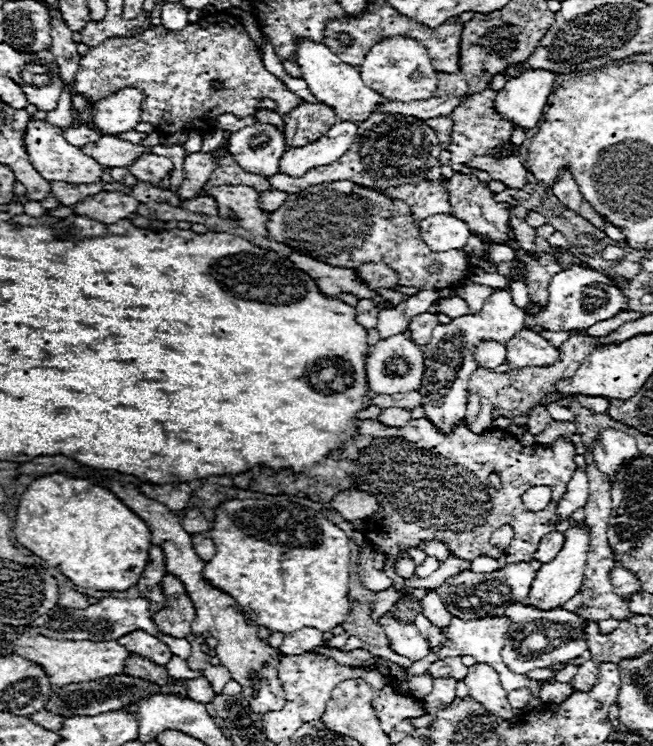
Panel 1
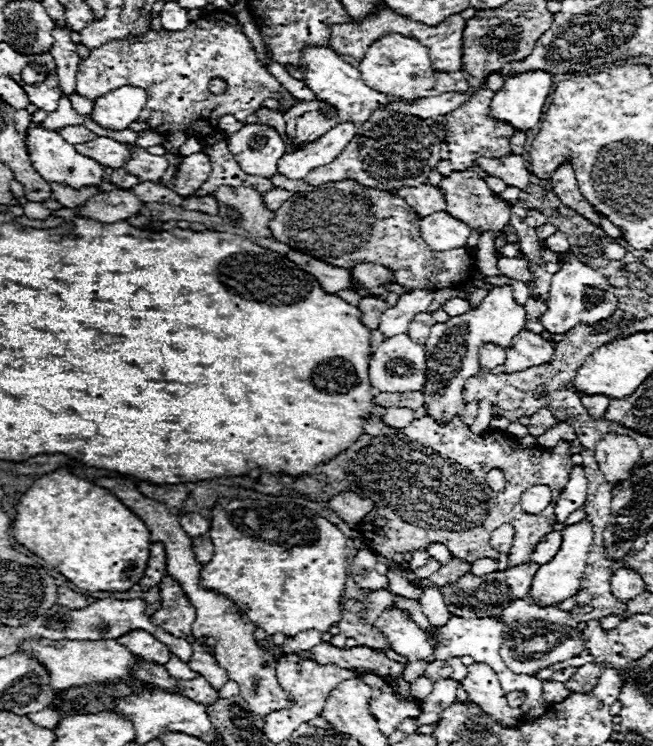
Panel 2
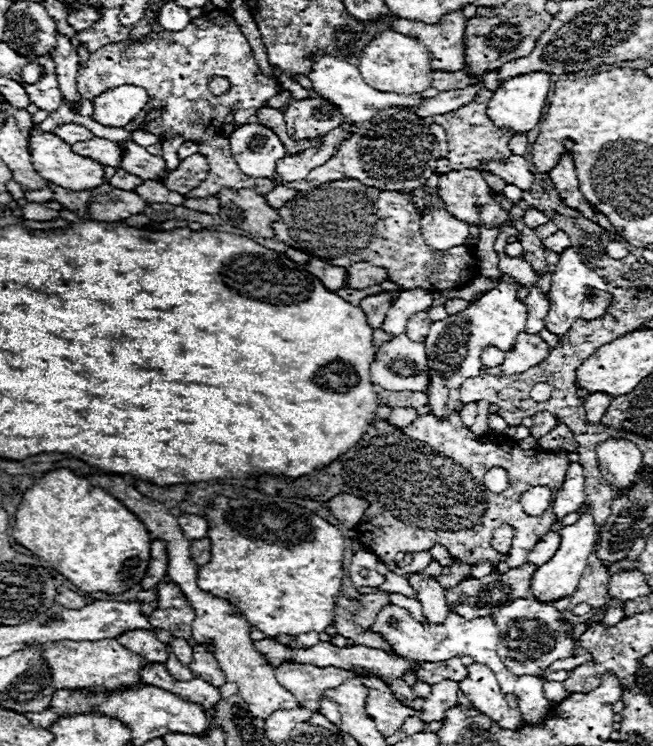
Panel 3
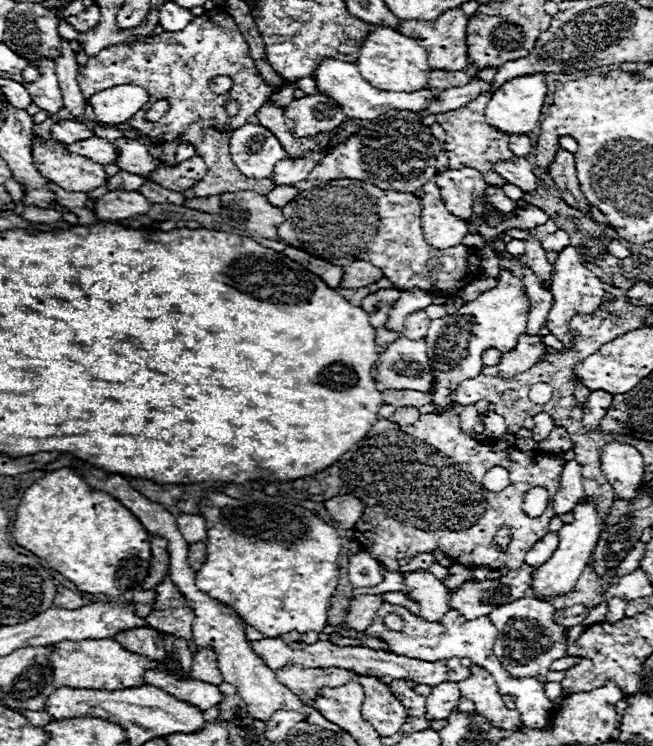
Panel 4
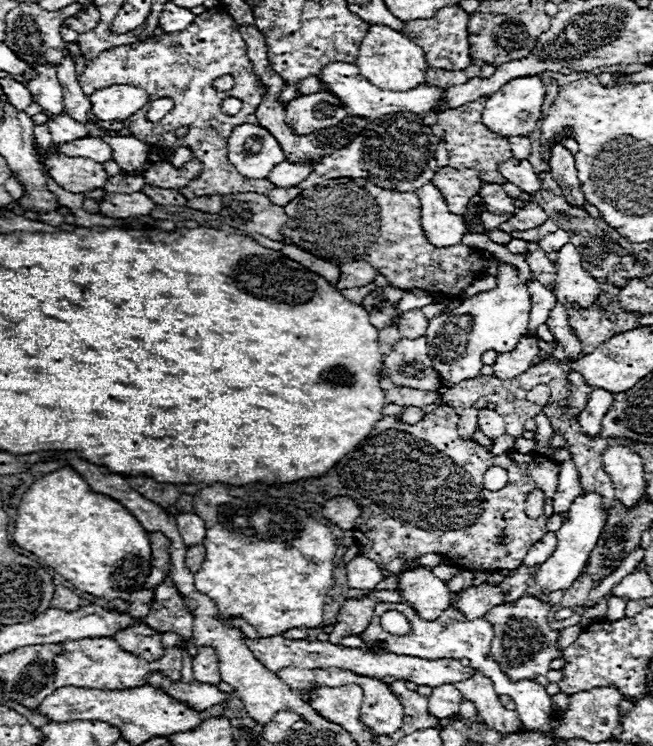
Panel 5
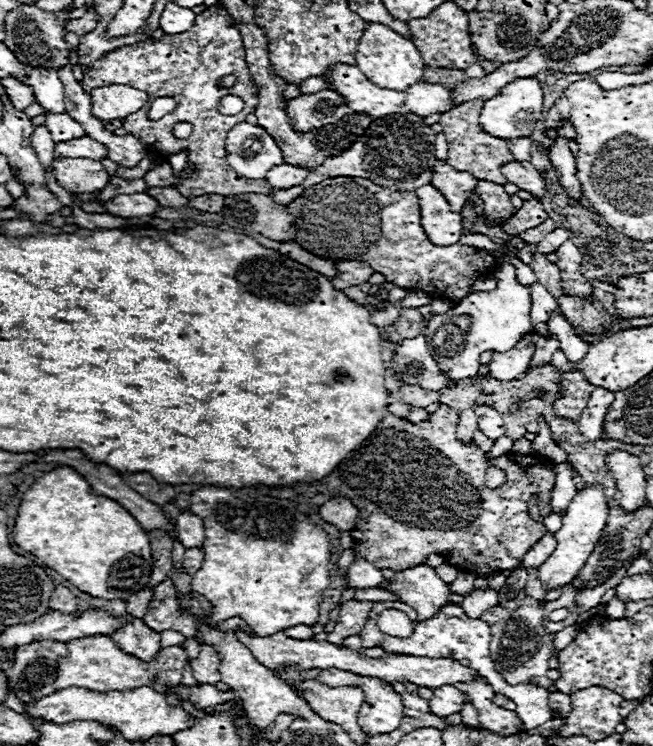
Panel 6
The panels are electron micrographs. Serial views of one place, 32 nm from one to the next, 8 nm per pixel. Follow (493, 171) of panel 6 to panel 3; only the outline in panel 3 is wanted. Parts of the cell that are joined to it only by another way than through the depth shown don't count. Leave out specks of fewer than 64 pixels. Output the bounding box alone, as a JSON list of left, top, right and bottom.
[433,88,512,192]

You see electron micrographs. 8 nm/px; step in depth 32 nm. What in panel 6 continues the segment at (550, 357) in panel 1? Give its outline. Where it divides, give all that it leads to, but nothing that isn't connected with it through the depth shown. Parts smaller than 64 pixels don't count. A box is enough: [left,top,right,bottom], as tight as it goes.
[488,338,536,380]

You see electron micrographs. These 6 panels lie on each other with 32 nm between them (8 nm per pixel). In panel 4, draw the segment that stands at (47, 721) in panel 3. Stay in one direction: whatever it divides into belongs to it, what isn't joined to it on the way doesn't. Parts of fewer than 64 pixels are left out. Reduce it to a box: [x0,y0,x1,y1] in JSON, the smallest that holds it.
[20,710,53,727]

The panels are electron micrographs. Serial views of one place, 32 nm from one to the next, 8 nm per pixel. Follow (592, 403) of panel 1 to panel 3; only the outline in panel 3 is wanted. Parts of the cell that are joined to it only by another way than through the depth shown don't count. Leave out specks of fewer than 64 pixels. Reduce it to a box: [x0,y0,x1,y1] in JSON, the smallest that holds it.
[582,392,612,422]

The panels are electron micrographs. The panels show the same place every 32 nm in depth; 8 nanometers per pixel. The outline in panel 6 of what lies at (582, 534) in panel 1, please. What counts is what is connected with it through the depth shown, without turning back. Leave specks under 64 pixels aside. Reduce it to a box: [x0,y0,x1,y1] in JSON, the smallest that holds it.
[538,486,608,590]

